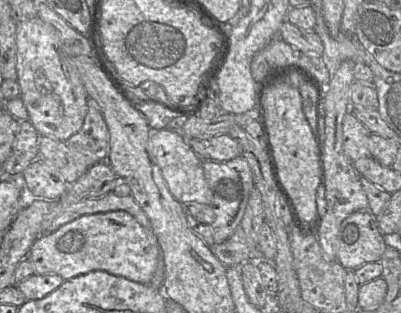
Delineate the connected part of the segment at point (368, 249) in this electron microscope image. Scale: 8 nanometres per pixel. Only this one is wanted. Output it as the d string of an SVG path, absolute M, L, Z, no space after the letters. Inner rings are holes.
M357 211L347 216L338 233L336 260L348 271L373 262L380 262L385 253L384 234L380 231L376 216L369 211Z

